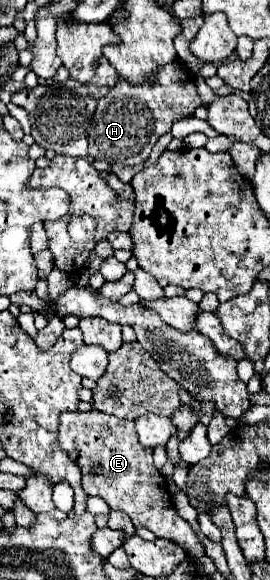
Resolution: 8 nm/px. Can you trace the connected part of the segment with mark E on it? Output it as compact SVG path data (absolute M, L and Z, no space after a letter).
M91 410L91 412L65 412L65 414L61 414L61 424L59 424L59 444L71 456L71 460L75 460L79 464L81 474L83 474L85 494L99 496L109 504L111 510L123 510L125 514L129 514L135 528L143 526L143 528L155 532L157 538L167 538L167 540L173 540L173 542L181 544L181 548L185 548L185 552L191 558L199 560L205 554L205 546L199 540L199 536L193 532L189 522L183 520L177 514L173 498L167 492L167 480L159 472L155 472L153 458L151 458L153 450L139 444L133 422L121 420L117 416L107 416L107 414L97 412L97 410Z

